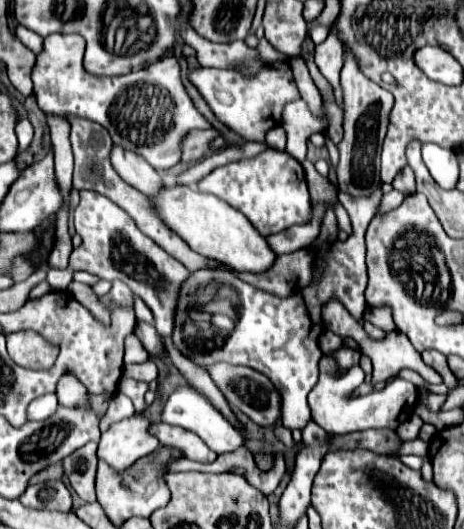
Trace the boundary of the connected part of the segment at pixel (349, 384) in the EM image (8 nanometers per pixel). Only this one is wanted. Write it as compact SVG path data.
M322 357L320 359L320 379L308 395L312 421L318 423L324 431L328 431L332 435L348 435L348 433L366 431L366 429L396 429L400 425L400 421L398 421L400 413L404 413L404 409L406 409L406 415L410 415L414 409L414 403L418 401L418 389L410 381L400 379L400 377L386 383L386 387L382 391L372 391L368 395L350 399L348 393L352 393L354 389L358 389L362 385L364 371L358 365L354 365L348 369L346 375L342 375L338 379L332 375L332 371L334 371L334 363L328 357Z

